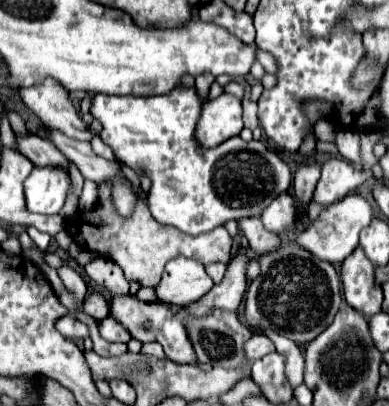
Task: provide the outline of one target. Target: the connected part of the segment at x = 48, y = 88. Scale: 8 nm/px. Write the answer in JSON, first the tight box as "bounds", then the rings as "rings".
{"bounds":[18,79,92,139],"rings":[[[44,79],[30,87],[18,87],[24,105],[40,117],[44,125],[56,127],[76,139],[92,139],[90,127],[72,105],[68,91],[54,79]]]}

